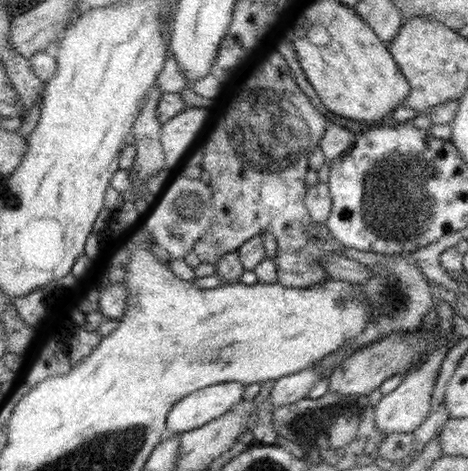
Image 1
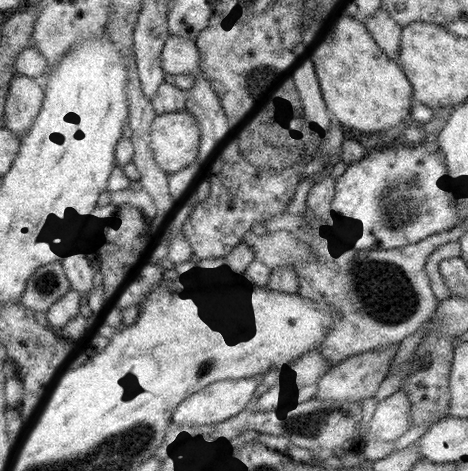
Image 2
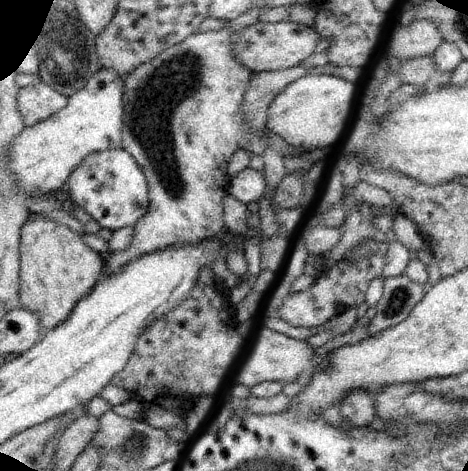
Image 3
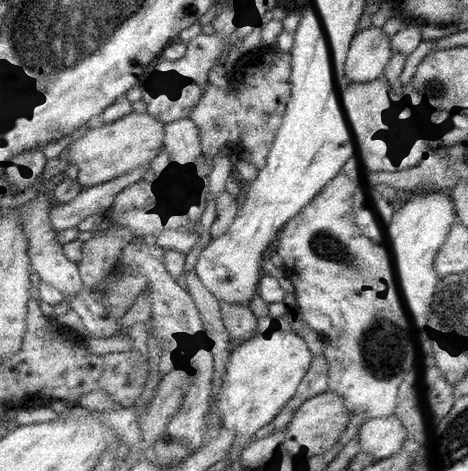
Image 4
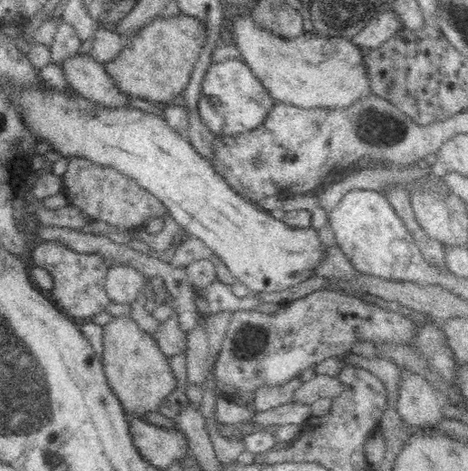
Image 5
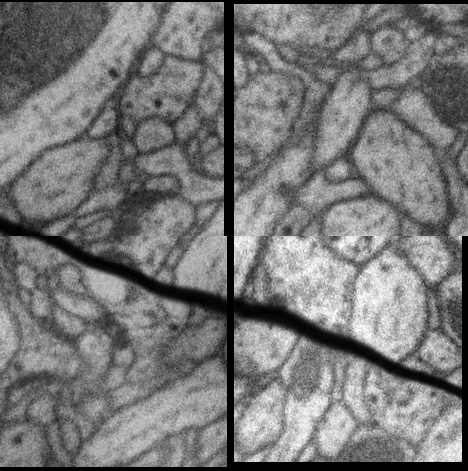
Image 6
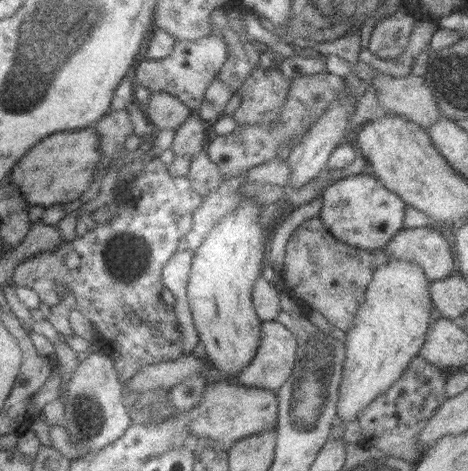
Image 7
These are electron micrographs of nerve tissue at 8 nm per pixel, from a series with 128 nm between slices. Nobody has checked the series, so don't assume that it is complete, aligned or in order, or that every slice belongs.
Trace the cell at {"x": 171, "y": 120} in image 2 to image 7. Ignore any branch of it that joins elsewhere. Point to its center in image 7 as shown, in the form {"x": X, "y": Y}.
{"x": 59, "y": 169}

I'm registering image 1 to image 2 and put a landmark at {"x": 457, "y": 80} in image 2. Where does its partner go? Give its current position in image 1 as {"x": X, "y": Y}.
{"x": 458, "y": 80}

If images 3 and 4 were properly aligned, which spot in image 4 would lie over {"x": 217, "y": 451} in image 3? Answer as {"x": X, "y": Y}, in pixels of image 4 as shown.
{"x": 129, "y": 40}

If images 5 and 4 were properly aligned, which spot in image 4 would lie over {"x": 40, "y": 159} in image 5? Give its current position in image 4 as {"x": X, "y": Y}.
{"x": 294, "y": 28}

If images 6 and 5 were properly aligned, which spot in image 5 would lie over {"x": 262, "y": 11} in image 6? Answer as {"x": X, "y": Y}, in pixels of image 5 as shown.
{"x": 6, "y": 169}

